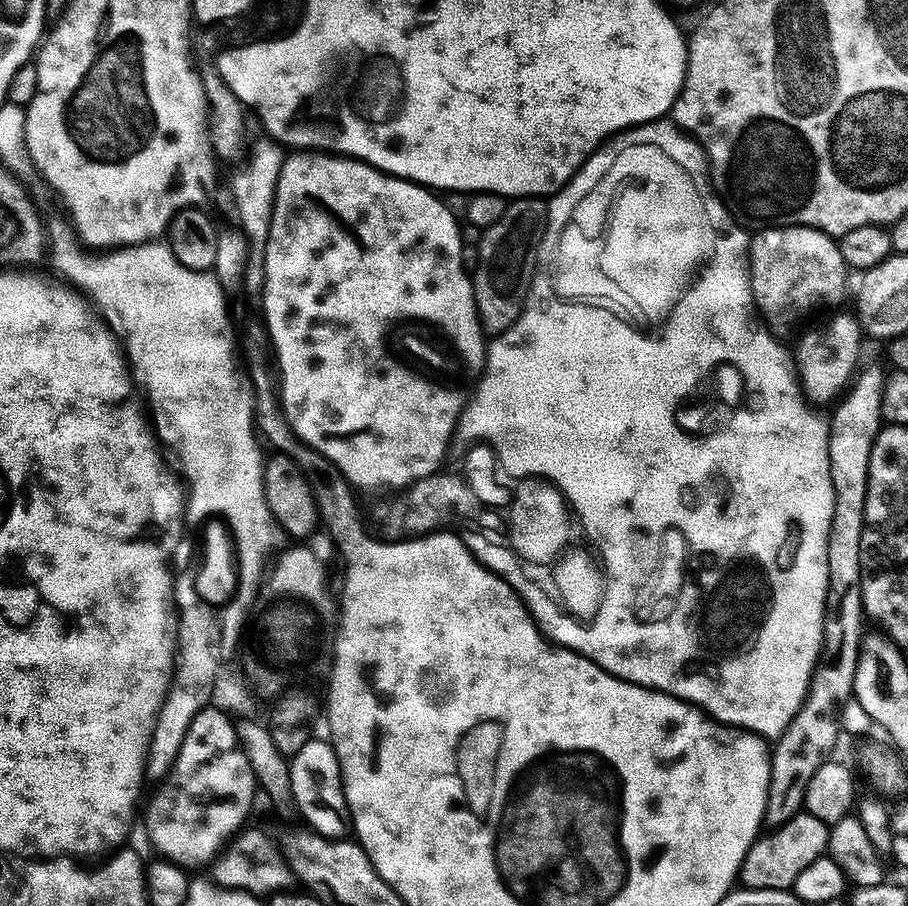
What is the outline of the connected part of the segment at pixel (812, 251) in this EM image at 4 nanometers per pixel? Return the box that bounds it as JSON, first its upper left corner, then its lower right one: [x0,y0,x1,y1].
[749,226,850,329]

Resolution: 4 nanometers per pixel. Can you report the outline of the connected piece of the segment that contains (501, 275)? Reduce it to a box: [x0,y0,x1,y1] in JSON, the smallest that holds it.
[474,198,548,333]

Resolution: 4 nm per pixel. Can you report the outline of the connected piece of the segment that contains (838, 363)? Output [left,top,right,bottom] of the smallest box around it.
[794,311,862,405]

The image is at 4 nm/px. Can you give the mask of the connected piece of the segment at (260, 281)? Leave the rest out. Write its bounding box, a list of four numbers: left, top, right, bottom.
[232,139,286,297]

